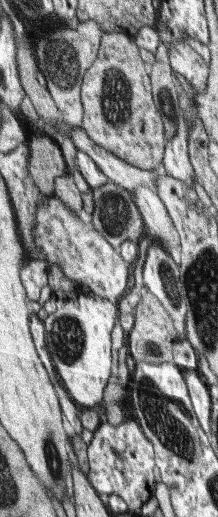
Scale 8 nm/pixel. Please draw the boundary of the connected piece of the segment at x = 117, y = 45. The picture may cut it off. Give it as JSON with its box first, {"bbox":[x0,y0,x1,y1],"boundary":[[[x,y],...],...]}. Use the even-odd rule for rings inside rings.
{"bbox":[81,32,165,171],"boundary":[[[105,32],[97,61],[89,67],[81,83],[86,135],[100,147],[113,152],[133,167],[157,171],[165,162],[164,124],[154,103],[148,66],[143,61],[135,39],[126,34]]]}

